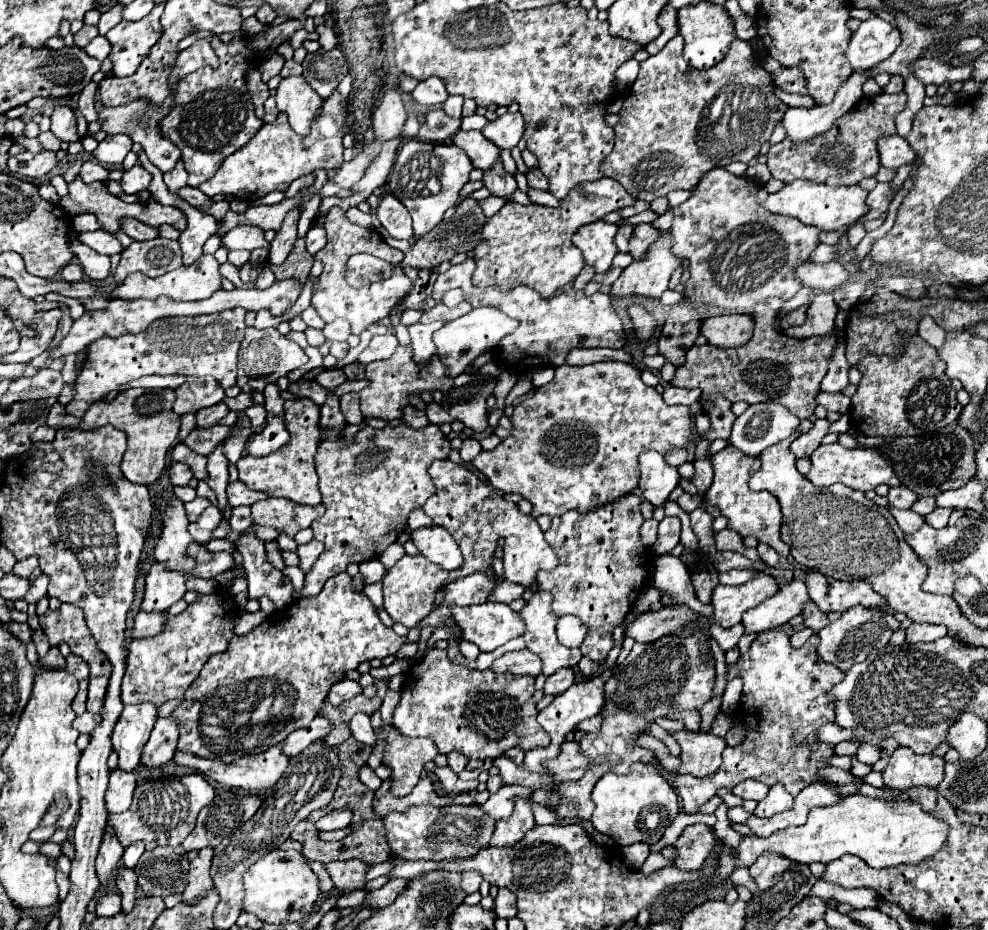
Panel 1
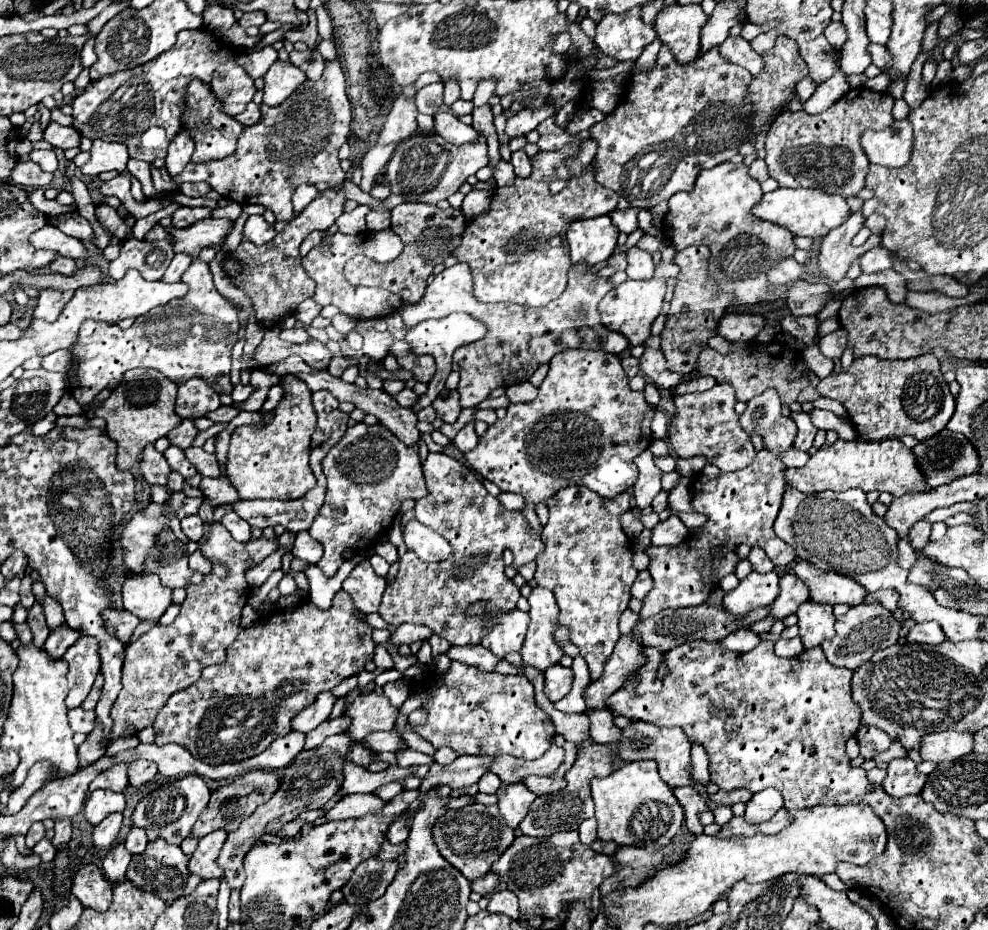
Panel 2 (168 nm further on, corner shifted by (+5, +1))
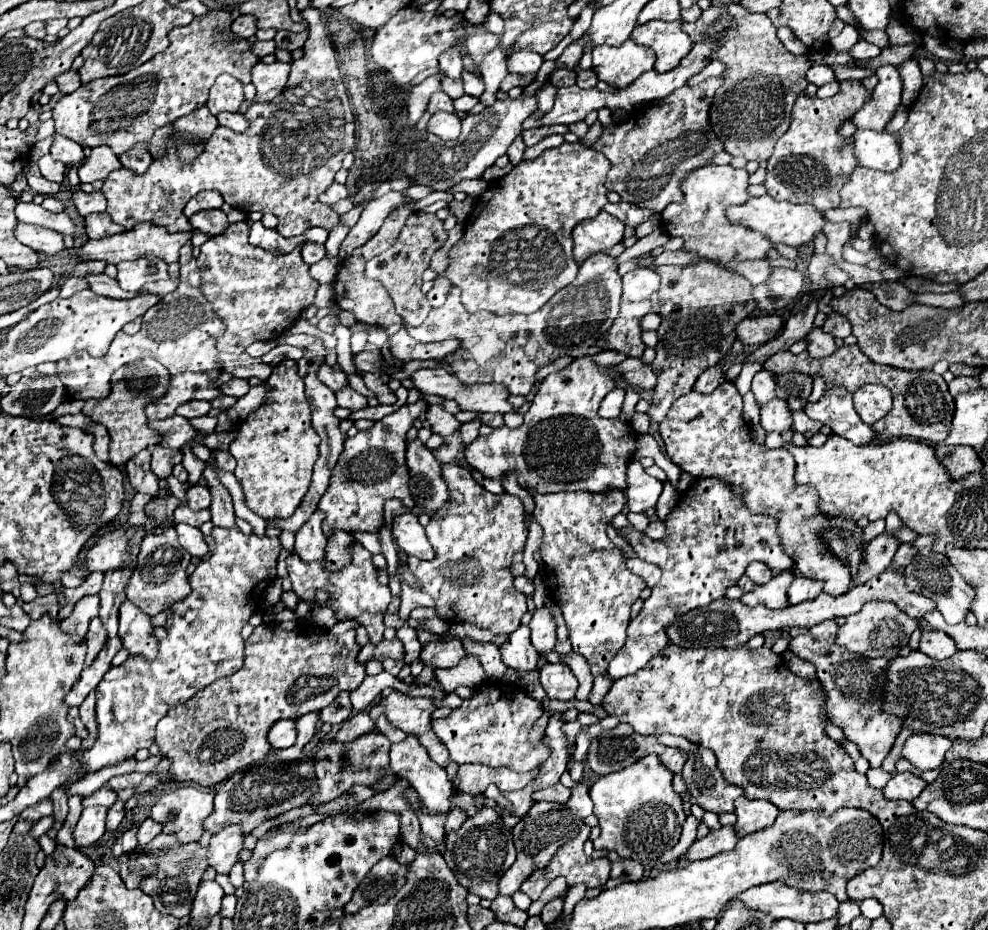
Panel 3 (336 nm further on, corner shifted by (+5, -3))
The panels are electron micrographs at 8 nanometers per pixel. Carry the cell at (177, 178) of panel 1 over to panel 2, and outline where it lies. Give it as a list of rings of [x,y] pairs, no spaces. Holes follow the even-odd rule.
[[[181,130],[177,136],[175,136],[175,142],[171,142],[171,150],[165,158],[165,168],[171,176],[175,174],[181,174],[183,168],[189,164],[191,160],[191,154],[193,154],[193,142],[191,138],[187,138],[187,132]]]

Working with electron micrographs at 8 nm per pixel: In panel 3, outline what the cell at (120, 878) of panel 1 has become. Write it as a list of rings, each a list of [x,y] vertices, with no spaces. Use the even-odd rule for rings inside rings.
[[[129,828],[129,830],[115,842],[115,846],[113,846],[113,856],[115,856],[115,860],[117,860],[121,854],[125,854],[127,850],[135,850],[135,846],[137,846],[137,828]]]

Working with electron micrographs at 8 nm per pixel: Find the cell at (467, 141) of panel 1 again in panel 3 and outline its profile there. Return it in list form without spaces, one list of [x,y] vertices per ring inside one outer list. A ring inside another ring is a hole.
[[[435,112],[431,116],[431,120],[427,122],[427,132],[439,136],[441,140],[459,138],[461,118],[457,114],[449,114],[449,112]]]

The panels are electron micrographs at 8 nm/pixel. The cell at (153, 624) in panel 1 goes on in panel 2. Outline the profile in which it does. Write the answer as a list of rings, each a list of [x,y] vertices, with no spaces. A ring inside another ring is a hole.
[[[105,610],[103,618],[107,618],[107,624],[117,632],[117,638],[127,644],[133,636],[133,630],[137,628],[137,624],[141,622],[135,614],[127,612],[127,610]]]

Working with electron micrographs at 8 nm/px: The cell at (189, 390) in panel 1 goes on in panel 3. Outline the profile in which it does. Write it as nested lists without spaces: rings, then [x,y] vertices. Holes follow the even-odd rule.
[[[191,400],[185,402],[183,406],[177,408],[177,414],[183,418],[195,418],[195,416],[205,416],[211,410],[211,404],[205,400]]]

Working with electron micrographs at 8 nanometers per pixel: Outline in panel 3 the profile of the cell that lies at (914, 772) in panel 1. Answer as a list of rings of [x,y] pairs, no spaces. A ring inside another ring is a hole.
[[[901,772],[901,774],[895,774],[887,782],[887,786],[883,788],[883,792],[891,800],[913,802],[913,798],[917,798],[925,790],[925,786],[927,786],[927,782],[923,778],[913,776],[911,772]]]

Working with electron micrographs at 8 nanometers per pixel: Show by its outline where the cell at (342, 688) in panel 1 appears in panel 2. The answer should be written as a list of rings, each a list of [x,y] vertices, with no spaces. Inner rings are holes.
[[[329,690],[319,692],[317,694],[317,700],[311,706],[307,706],[305,710],[301,710],[293,718],[293,722],[291,722],[293,724],[293,730],[297,730],[297,732],[309,732],[315,726],[319,726],[321,722],[325,722],[329,718],[331,710],[333,710],[335,700],[337,700],[337,696],[333,692],[329,692]]]

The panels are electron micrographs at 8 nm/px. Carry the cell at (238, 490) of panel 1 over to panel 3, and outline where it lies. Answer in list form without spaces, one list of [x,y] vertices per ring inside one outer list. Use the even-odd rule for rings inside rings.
[[[193,486],[187,492],[187,504],[191,504],[191,510],[209,508],[211,506],[211,494],[209,494],[209,490],[203,488],[203,486]]]

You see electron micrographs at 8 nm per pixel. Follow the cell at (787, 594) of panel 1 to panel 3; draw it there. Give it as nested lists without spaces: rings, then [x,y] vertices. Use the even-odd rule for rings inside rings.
[[[797,576],[787,590],[791,604],[813,600],[821,592],[823,592],[823,580],[813,580],[813,578],[805,578],[805,576]]]

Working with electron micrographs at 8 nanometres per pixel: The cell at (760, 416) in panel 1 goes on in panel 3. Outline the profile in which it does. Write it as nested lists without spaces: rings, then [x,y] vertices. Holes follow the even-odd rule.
[[[759,370],[755,374],[755,378],[753,378],[753,384],[751,384],[751,392],[757,398],[757,404],[763,406],[769,400],[773,400],[775,398],[775,390],[777,390],[777,386],[773,382],[773,374],[767,372],[767,370]]]

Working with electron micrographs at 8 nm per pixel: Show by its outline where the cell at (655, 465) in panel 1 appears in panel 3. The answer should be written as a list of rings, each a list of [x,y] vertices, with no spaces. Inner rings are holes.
[[[633,460],[627,470],[627,506],[631,512],[647,512],[657,504],[657,498],[663,490],[663,484],[649,476],[643,466]]]

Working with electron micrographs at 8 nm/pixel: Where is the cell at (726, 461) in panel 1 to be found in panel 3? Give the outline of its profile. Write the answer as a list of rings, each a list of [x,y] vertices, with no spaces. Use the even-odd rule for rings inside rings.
[[[695,480],[679,498],[665,526],[667,534],[661,540],[651,540],[643,532],[629,528],[619,532],[635,554],[641,560],[657,564],[663,570],[663,576],[651,596],[643,602],[641,612],[629,622],[627,642],[609,664],[609,676],[613,680],[635,674],[647,666],[647,662],[667,646],[669,638],[665,630],[675,622],[675,618],[723,598],[727,588],[735,586],[745,574],[749,562],[761,560],[769,564],[775,574],[793,568],[793,560],[783,554],[783,548],[779,546],[775,518],[749,514],[739,500],[739,492],[731,490],[731,486],[723,486],[719,480]]]

